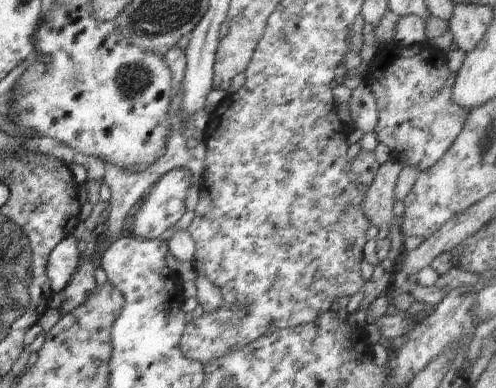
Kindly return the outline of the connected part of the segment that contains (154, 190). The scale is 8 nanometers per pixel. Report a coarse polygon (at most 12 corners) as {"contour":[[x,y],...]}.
{"contour":[[165,172],[134,209],[141,239],[159,239],[185,212],[195,179]]}

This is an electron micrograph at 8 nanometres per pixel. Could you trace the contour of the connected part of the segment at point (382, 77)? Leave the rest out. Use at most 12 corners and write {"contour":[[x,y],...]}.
{"contour":[[379,43],[363,79],[373,132],[404,167],[428,170],[469,113],[457,72],[423,44]]}

